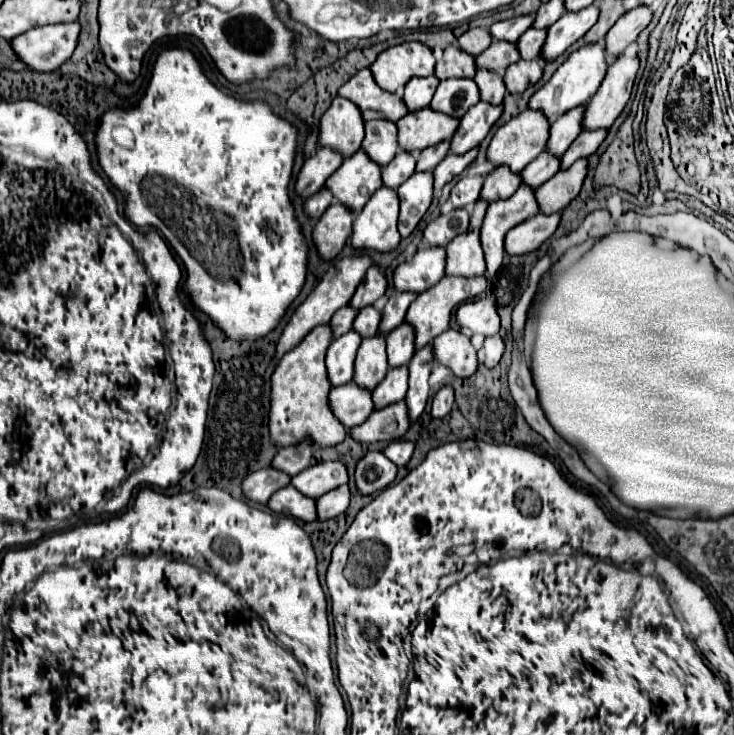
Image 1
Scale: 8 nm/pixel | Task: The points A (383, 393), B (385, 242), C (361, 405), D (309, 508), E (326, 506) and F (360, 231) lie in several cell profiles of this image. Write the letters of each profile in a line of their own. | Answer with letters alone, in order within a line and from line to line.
A
B F
C
D
E

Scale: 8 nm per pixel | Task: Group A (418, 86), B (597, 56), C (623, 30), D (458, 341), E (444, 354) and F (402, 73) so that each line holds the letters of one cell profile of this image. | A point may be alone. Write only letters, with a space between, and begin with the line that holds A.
A
B
C
D E
F

